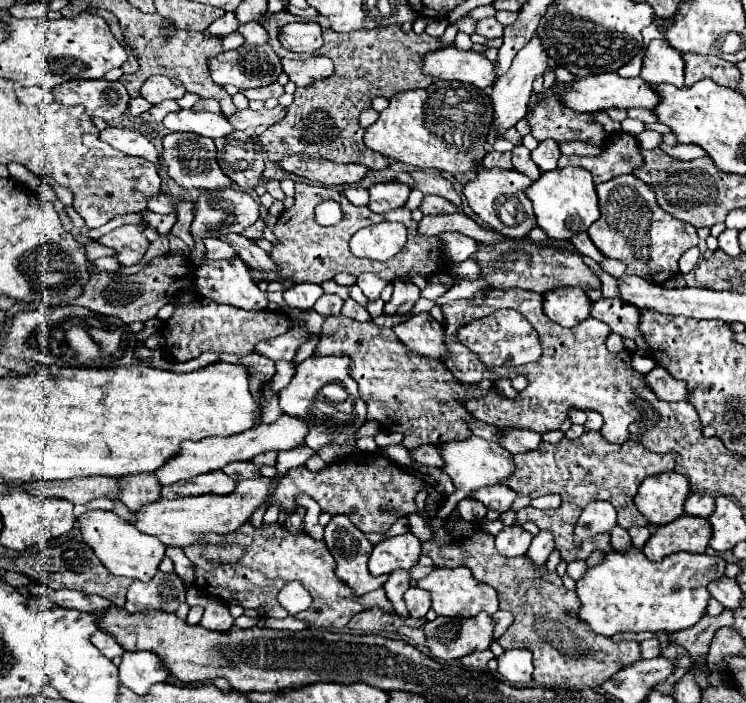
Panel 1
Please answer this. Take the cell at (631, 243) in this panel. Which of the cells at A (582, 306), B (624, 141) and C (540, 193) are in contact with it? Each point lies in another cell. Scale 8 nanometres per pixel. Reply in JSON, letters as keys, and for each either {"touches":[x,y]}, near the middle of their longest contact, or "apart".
{"A":"apart","B":{"touches":[614,177]},"C":{"touches":[598,208]}}

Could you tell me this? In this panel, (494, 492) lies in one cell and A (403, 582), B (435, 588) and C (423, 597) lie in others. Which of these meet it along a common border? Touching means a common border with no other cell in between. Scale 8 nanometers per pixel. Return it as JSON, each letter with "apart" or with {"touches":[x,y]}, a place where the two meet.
{"A":"apart","B":"apart","C":"apart"}

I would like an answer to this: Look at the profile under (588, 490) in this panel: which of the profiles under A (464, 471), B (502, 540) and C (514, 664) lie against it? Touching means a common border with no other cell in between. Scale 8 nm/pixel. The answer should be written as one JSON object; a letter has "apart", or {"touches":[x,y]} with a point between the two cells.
{"A":{"touches":[514,471]},"B":"apart","C":"apart"}

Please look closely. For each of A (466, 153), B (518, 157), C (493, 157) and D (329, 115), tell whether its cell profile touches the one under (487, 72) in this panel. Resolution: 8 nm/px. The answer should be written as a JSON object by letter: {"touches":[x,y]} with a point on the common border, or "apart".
{"A":{"touches":[462,82]},"B":"apart","C":"apart","D":{"touches":[422,61]}}

